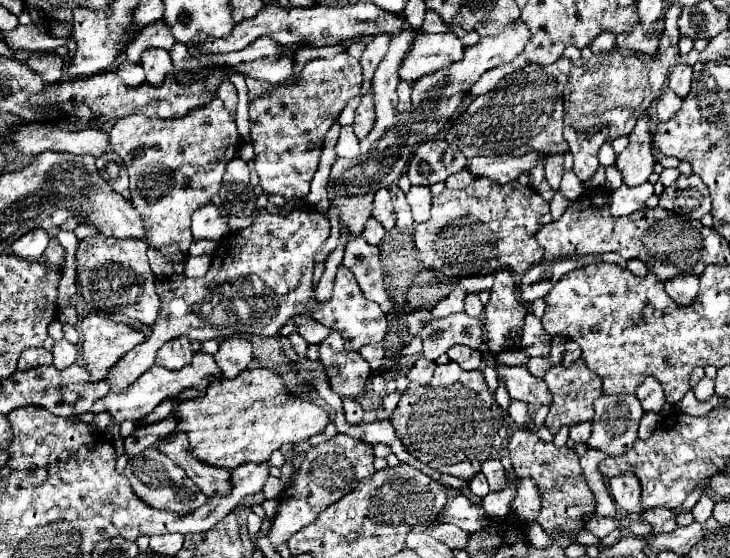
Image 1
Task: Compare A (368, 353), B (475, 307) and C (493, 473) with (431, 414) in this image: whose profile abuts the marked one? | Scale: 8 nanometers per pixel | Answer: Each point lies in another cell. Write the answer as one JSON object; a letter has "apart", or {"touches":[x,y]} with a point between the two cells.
{"A":"apart","B":"apart","C":{"touches":[483,461]}}

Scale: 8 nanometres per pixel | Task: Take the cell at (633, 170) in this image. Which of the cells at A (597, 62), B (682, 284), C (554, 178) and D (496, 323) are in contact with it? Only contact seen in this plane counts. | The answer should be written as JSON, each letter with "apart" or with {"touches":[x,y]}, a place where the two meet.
{"A":{"touches":[637,122]},"B":"apart","C":"apart","D":"apart"}

